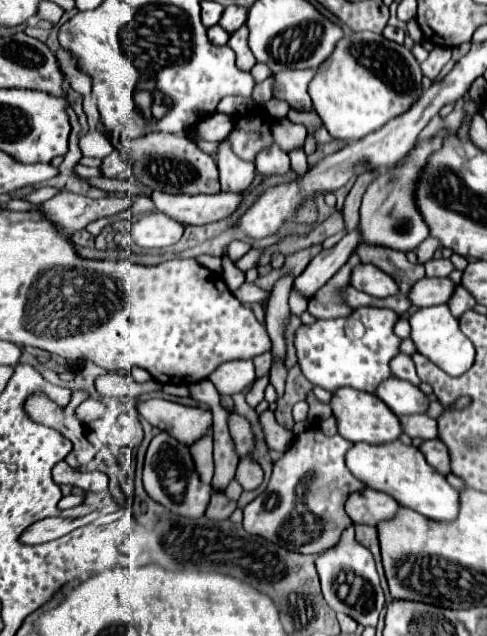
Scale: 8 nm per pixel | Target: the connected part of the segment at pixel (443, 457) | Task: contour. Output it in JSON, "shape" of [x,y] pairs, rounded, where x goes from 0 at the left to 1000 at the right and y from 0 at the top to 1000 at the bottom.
{"shape":[[[901,690],[869,693],[860,706],[873,715],[873,722],[881,725],[881,731],[893,734],[906,747],[926,744],[926,737],[922,737],[922,709],[918,709],[918,703]]]}

